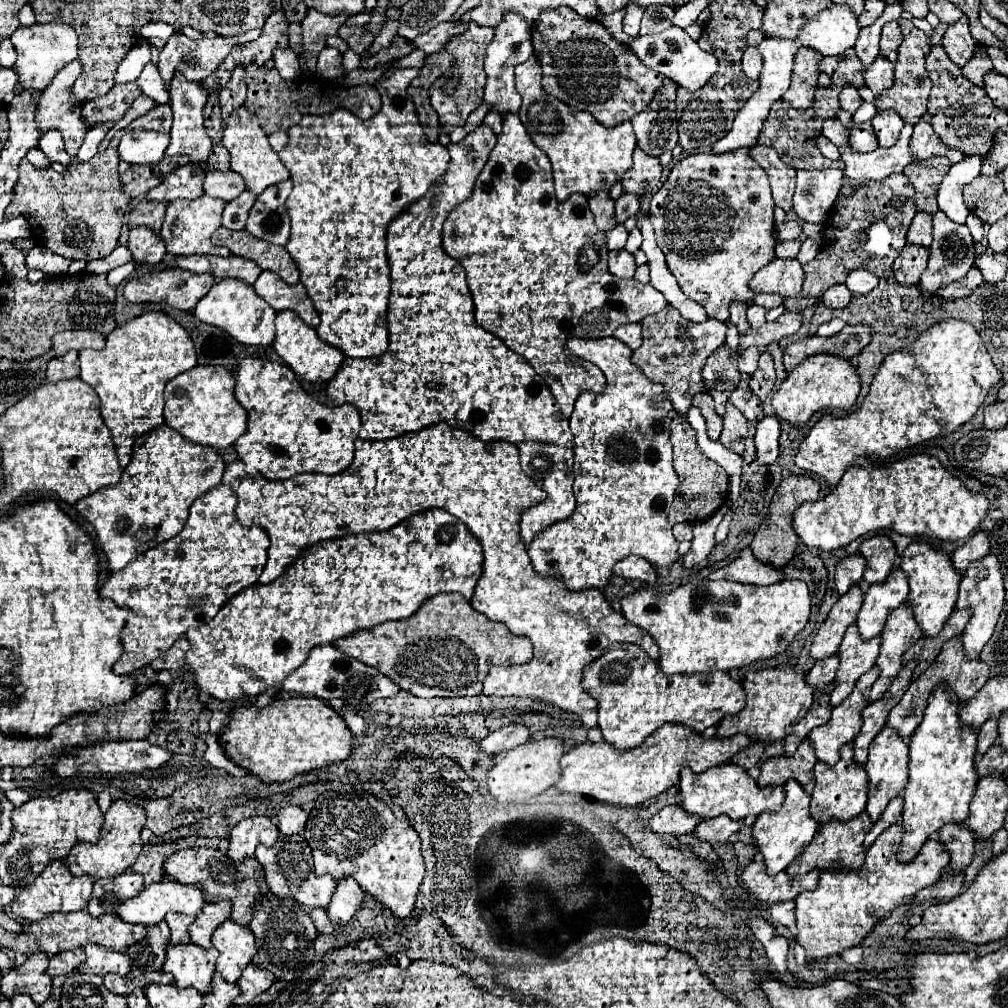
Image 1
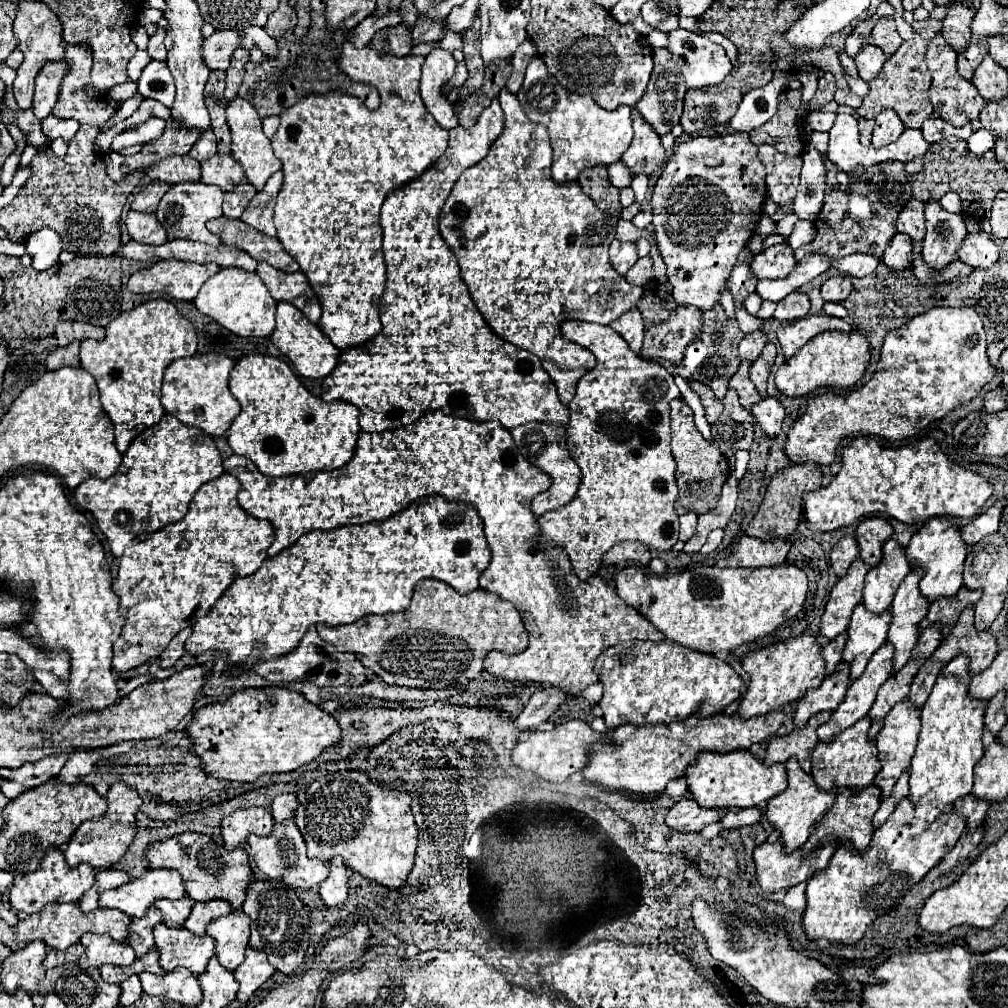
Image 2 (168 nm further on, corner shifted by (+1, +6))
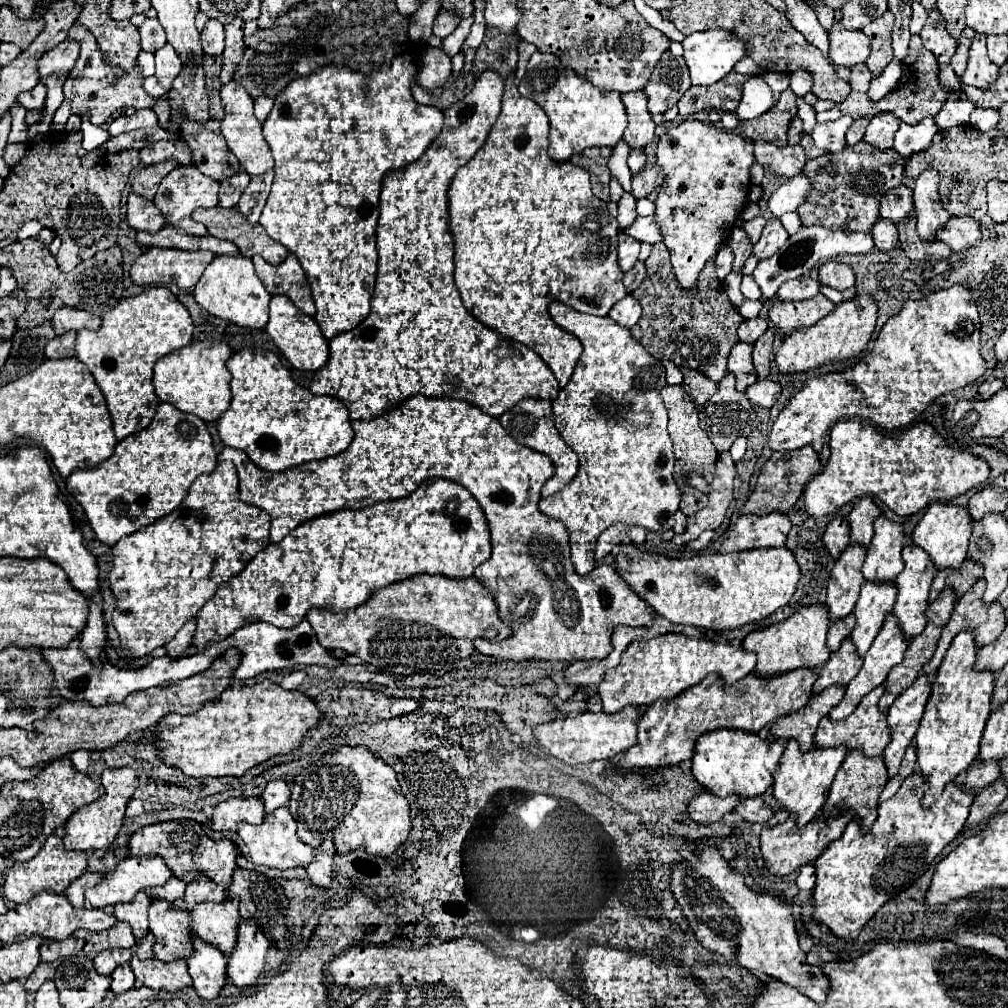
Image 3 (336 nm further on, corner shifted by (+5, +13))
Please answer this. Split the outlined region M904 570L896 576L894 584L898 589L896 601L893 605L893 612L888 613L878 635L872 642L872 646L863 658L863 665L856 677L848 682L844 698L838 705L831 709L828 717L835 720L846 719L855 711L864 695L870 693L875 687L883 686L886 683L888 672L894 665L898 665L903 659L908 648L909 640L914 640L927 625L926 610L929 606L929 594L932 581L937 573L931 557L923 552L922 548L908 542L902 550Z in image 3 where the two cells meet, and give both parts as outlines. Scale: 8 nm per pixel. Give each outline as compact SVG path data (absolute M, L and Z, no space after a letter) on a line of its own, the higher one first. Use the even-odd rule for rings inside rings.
M908 542L902 550L904 561L904 570L896 576L894 584L898 589L896 601L893 605L895 618L899 619L900 627L907 640L914 640L927 625L926 610L929 606L929 594L931 591L932 581L937 573L935 565L931 562L931 557L923 552L922 548Z
M894 612L888 613L886 618L884 618L880 632L878 632L878 635L876 635L876 638L872 642L872 646L868 649L866 655L864 655L862 668L858 671L856 677L848 682L842 701L833 707L827 716L835 720L846 719L846 717L850 716L856 707L858 707L864 695L870 693L875 687L883 686L886 683L888 672L891 671L894 665L898 665L904 659L908 644L909 640L903 634L899 619L895 618Z

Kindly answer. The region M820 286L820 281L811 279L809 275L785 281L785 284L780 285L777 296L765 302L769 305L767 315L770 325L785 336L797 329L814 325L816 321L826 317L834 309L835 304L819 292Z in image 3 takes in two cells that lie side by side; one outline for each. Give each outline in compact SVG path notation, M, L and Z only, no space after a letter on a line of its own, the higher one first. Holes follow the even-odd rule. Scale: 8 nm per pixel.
M809 275L797 279L789 279L785 281L785 284L780 285L777 291L777 298L785 301L803 301L818 294L820 286L820 281L811 279Z
M820 292L803 301L785 301L779 300L777 296L772 297L765 302L769 305L768 321L774 329L782 332L784 336L788 335L797 329L814 325L816 321L826 317L835 306L828 300Z

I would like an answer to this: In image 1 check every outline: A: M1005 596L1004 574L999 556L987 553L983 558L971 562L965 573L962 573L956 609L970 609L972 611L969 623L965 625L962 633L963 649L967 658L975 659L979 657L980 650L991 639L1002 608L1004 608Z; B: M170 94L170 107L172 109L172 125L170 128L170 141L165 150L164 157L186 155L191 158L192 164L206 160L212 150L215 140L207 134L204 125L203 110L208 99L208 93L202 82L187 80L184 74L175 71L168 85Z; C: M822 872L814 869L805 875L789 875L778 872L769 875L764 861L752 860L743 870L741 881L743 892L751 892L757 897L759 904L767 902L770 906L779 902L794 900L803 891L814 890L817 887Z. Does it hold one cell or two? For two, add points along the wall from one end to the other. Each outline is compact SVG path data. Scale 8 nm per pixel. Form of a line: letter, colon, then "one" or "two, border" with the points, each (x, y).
A: one
B: one
C: one

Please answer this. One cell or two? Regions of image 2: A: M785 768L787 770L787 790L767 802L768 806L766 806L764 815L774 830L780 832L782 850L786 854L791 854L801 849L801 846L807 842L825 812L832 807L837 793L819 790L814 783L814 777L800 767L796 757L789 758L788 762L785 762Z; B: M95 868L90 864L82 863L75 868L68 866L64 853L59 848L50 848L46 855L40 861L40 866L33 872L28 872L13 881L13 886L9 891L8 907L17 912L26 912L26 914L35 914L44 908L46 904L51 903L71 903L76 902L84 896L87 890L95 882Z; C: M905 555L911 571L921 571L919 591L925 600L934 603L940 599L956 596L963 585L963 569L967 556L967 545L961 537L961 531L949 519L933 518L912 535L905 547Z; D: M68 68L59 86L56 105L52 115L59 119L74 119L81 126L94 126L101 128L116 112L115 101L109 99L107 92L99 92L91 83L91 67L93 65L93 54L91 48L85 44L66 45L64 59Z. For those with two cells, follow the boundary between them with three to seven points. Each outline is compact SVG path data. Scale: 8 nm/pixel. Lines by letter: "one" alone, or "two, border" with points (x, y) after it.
A: one
B: one
C: one
D: one

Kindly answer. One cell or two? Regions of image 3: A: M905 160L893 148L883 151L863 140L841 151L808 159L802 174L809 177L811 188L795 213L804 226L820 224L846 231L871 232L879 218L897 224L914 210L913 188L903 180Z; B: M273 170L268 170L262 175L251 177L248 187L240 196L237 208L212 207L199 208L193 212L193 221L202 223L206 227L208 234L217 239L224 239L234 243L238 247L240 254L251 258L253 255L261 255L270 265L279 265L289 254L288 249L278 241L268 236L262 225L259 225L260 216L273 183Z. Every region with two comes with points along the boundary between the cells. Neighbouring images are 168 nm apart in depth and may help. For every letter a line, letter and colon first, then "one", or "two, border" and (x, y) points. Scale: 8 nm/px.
A: two, border (903, 183), (897, 184), (879, 199), (878, 213), (880, 217)
B: two, border (236, 209), (252, 223), (258, 224)

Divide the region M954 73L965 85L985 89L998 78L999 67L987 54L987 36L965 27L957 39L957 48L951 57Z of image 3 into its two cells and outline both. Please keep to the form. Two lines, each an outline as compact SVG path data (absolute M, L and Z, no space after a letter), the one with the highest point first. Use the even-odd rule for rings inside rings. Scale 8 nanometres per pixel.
M965 27L962 30L962 34L959 35L959 39L957 39L957 48L951 57L951 66L958 78L961 78L964 71L966 71L970 45L974 40L976 32L970 27Z
M977 33L974 36L968 54L968 63L961 82L965 85L985 89L998 78L999 67L992 63L987 54L987 36Z

